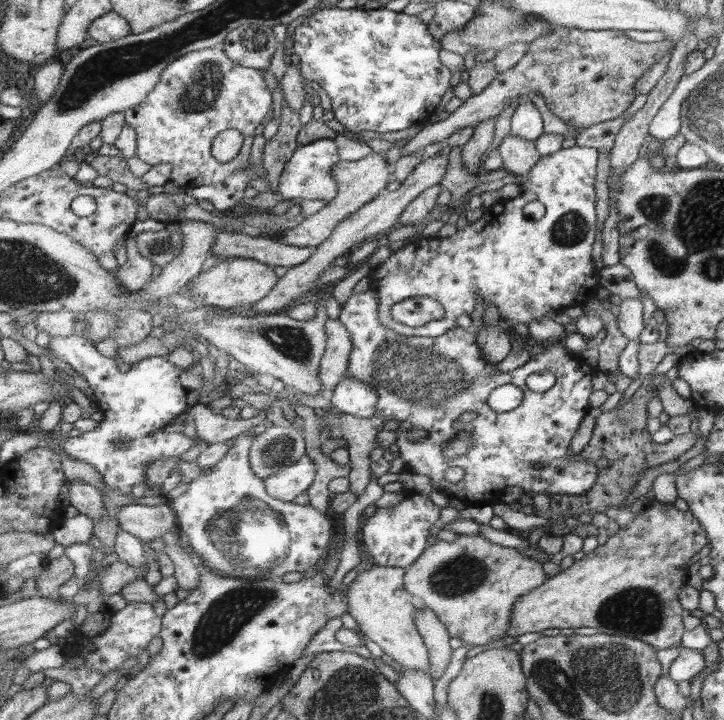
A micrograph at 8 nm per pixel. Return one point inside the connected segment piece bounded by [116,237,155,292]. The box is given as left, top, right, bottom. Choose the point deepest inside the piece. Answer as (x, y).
(136, 272)

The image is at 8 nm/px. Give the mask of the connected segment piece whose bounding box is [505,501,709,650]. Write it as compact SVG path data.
M654 501L643 512L633 517L630 526L620 528L618 533L608 538L604 546L598 546L568 569L550 577L540 587L526 592L514 603L510 618L510 628L505 634L517 637L526 633L542 633L548 628L576 629L595 628L597 633L619 634L646 641L654 648L665 649L681 645L680 638L686 633L682 624L683 606L678 602L677 590L687 582L686 574L666 574L666 572L686 572L688 560L708 544L704 526L689 511L682 512L674 504Z

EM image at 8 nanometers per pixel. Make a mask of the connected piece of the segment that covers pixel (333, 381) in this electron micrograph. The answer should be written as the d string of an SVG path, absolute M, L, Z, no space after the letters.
M327 317L325 322L327 341L322 355L318 376L324 392L332 392L347 374L348 359L352 350L349 332L337 318Z

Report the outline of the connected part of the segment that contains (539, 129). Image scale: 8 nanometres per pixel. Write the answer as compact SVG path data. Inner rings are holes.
M532 101L520 103L511 116L511 134L536 142L545 135L545 123L541 112Z

